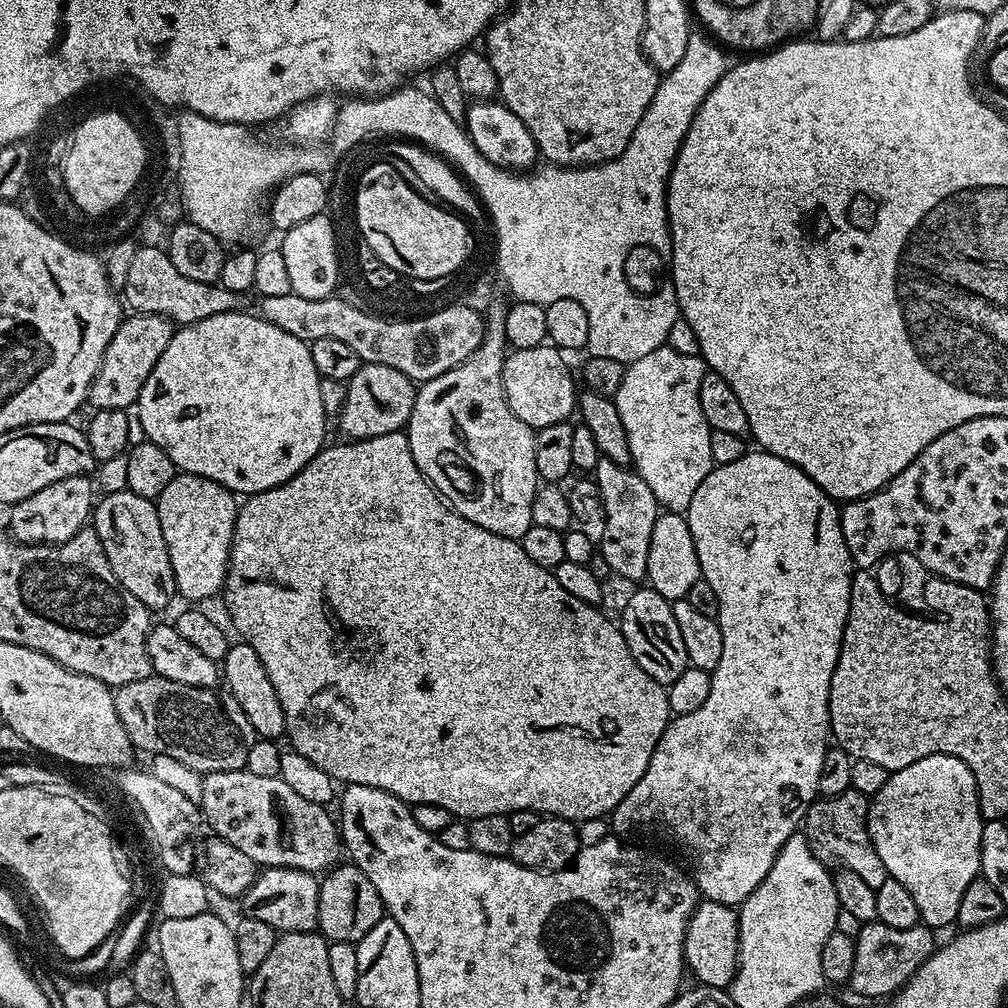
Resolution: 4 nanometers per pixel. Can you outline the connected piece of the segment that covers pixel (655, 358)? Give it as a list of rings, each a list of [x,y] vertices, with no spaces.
[[[662,347],[646,354],[646,358],[638,358],[627,365],[622,378],[622,386],[618,386],[614,401],[622,425],[625,426],[626,437],[629,438],[629,450],[634,471],[650,486],[657,505],[669,512],[687,513],[694,502],[694,492],[710,474],[714,467],[710,454],[710,438],[713,430],[706,422],[702,412],[700,391],[702,390],[706,365],[701,355],[678,354],[678,350]]]

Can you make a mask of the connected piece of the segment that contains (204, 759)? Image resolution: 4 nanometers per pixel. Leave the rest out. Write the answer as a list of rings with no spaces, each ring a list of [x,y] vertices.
[[[153,674],[138,682],[124,684],[115,689],[114,695],[118,718],[139,751],[141,748],[147,754],[169,756],[197,774],[207,774],[243,769],[250,758],[250,750],[258,739],[242,706],[238,706],[238,702],[230,694],[219,696],[218,693],[219,691],[210,688],[195,688],[182,682],[170,682]]]

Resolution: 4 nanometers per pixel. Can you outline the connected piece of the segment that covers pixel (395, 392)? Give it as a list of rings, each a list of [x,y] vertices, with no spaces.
[[[361,363],[358,374],[347,381],[344,406],[338,414],[340,428],[349,441],[369,440],[401,431],[416,406],[417,385],[406,374],[381,364]]]

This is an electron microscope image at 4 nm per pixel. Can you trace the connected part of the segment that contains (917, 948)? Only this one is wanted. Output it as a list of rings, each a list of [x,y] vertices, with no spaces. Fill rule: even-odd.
[[[868,922],[860,929],[860,935],[855,937],[856,961],[850,981],[860,996],[888,996],[900,991],[912,976],[936,951],[937,941],[932,941],[933,929],[927,926],[917,926],[906,932],[890,930],[890,926],[879,922]]]

